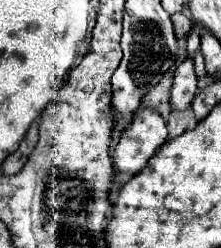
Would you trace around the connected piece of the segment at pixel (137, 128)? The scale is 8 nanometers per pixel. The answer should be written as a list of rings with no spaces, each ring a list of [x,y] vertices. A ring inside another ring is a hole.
[[[137,110],[133,114],[133,120],[131,124],[119,134],[119,140],[117,140],[117,146],[113,148],[113,164],[119,172],[125,172],[125,174],[139,174],[151,160],[151,156],[165,144],[167,140],[167,126],[165,126],[165,120],[161,118],[159,112],[155,110]]]

